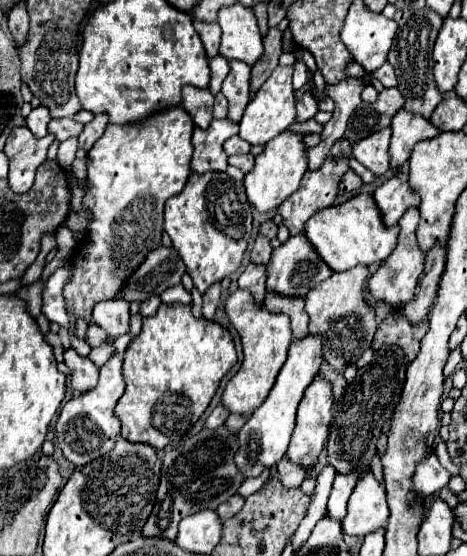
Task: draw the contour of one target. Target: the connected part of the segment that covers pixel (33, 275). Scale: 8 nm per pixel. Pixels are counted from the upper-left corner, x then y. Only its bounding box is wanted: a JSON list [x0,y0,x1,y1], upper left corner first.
[21,250,49,286]

